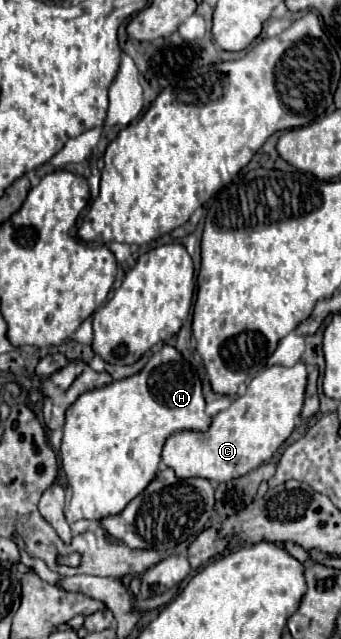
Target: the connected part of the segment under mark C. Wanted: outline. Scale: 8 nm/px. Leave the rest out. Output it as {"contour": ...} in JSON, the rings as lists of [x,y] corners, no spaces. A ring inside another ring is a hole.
{"contour":[[[296,363],[294,367],[282,367],[282,365],[268,365],[254,375],[246,393],[238,397],[228,409],[220,411],[214,419],[212,425],[206,431],[178,431],[170,435],[164,443],[162,449],[162,461],[174,469],[178,479],[188,479],[188,477],[204,477],[210,481],[230,481],[236,477],[242,477],[250,473],[252,469],[260,467],[266,463],[278,447],[290,437],[290,433],[296,427],[296,419],[300,417],[302,403],[304,403],[304,389],[306,389],[306,367],[304,363]]]}

